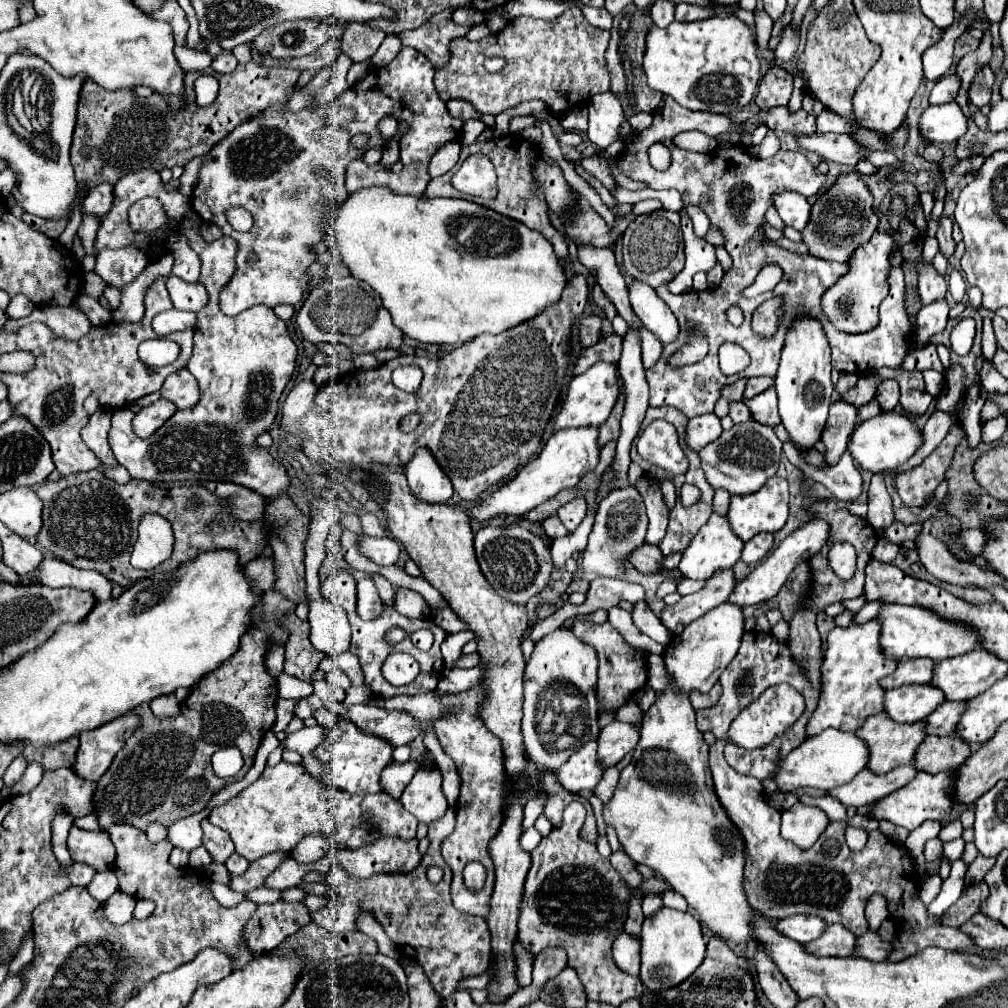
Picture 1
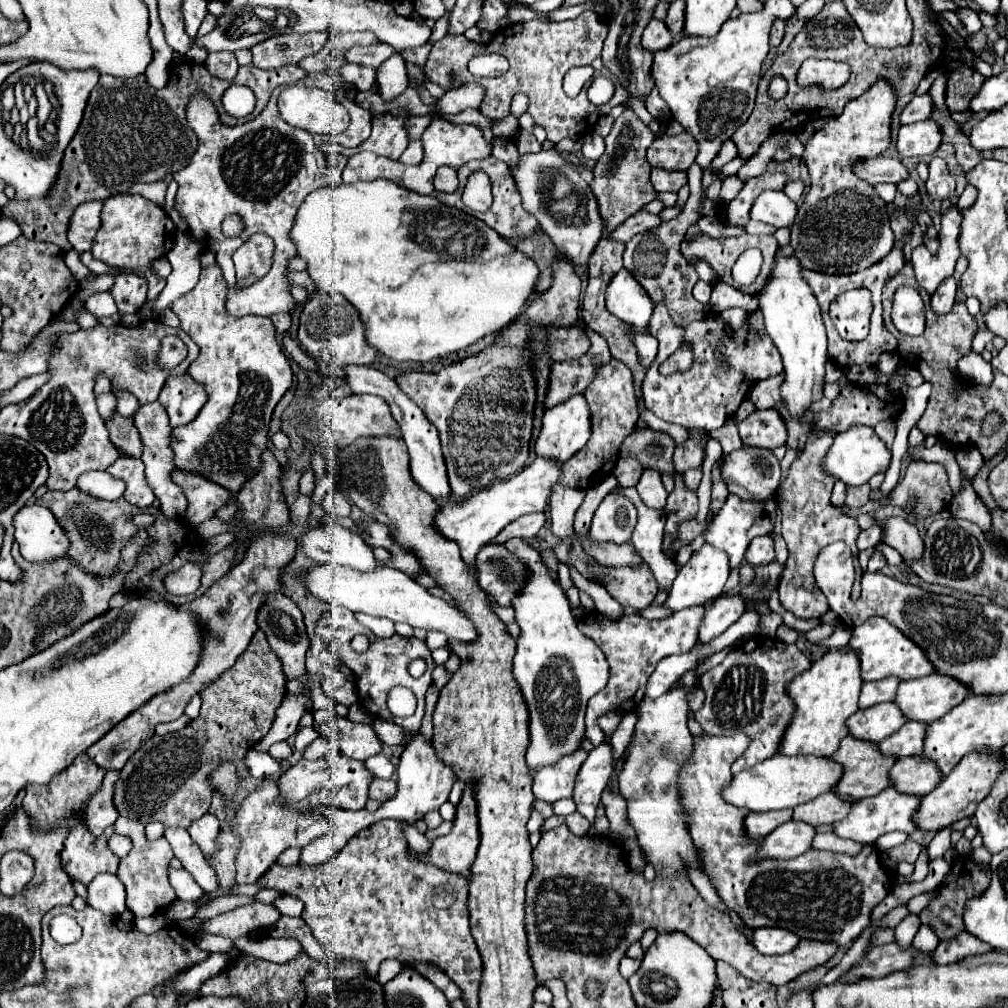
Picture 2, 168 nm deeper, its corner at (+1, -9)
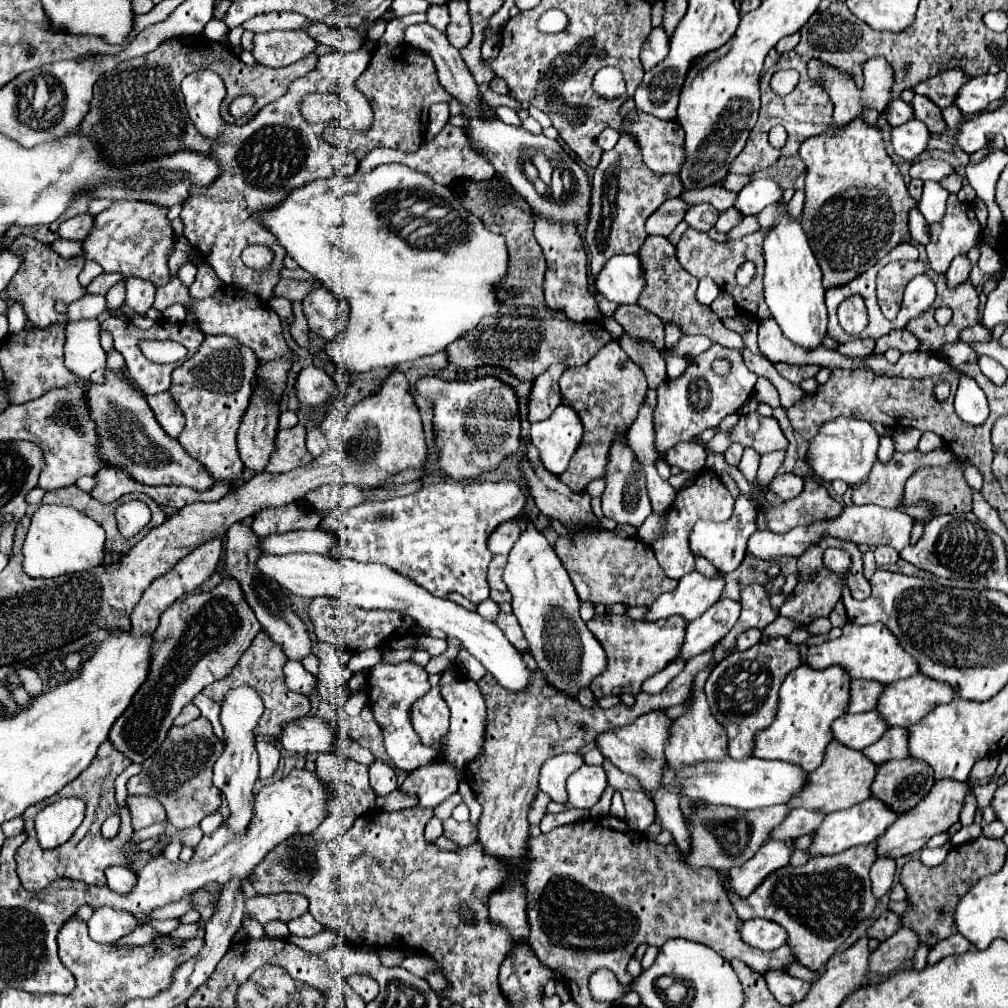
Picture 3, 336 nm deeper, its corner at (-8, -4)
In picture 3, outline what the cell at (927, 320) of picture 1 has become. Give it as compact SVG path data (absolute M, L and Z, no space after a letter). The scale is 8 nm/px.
M959 256L959 260L953 260L949 270L947 270L947 286L953 290L957 288L959 284L963 284L967 278L969 278L969 272L971 272L971 264L967 260L967 256Z

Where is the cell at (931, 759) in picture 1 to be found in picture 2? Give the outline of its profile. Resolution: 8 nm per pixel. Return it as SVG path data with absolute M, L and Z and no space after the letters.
M904 757L896 759L890 769L890 785L898 789L898 793L924 797L930 793L942 779L934 761L926 757Z

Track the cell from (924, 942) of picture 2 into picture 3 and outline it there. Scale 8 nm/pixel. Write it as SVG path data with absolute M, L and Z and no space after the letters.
M921 944L921 946L917 948L917 952L915 952L915 956L913 956L913 968L921 970L921 968L927 966L927 954L929 954L929 950L931 950L931 946L925 946L925 944Z

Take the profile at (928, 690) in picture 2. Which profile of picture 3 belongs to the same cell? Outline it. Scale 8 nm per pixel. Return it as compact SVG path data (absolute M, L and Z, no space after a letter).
M915 674L907 680L897 680L895 684L889 684L885 688L885 692L879 696L877 710L889 722L889 726L909 728L911 724L917 724L921 718L925 718L939 704L949 704L951 700L955 700L955 696L957 696L957 692L955 692L955 688L951 688L951 684L933 680L925 674Z

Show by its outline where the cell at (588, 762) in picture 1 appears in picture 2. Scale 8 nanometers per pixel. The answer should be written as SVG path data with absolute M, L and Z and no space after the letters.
M578 749L578 751L562 757L562 761L558 761L558 763L542 767L534 775L534 785L532 785L534 797L542 799L546 803L554 803L558 799L572 797L576 773L586 757L588 757L588 753Z

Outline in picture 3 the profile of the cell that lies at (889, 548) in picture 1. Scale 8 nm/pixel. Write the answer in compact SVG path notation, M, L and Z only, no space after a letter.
M877 546L875 548L875 560L877 564L895 564L899 560L899 554L893 550L893 548L887 548L887 546Z

